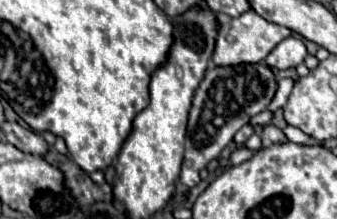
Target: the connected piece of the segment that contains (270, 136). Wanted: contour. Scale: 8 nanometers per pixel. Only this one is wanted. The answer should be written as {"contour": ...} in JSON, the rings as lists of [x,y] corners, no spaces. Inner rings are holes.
{"contour":[[[265,125],[265,129],[263,129],[263,133],[261,133],[261,139],[263,139],[263,145],[261,145],[261,149],[267,149],[267,147],[271,147],[273,143],[285,143],[287,141],[287,137],[283,135],[283,131],[281,129],[277,129],[275,125]]]}

